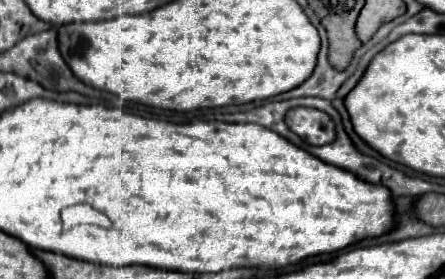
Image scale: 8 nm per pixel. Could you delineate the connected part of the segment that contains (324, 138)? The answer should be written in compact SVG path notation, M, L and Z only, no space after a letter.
M293 108L287 112L285 122L291 132L295 132L299 138L313 146L329 144L335 138L335 126L331 118L315 108Z

